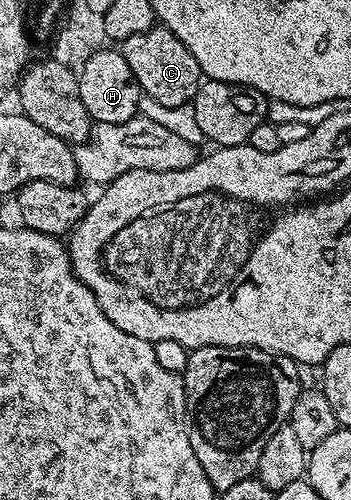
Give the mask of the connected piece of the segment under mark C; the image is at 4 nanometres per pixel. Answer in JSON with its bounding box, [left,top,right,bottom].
[119,24,203,108]

